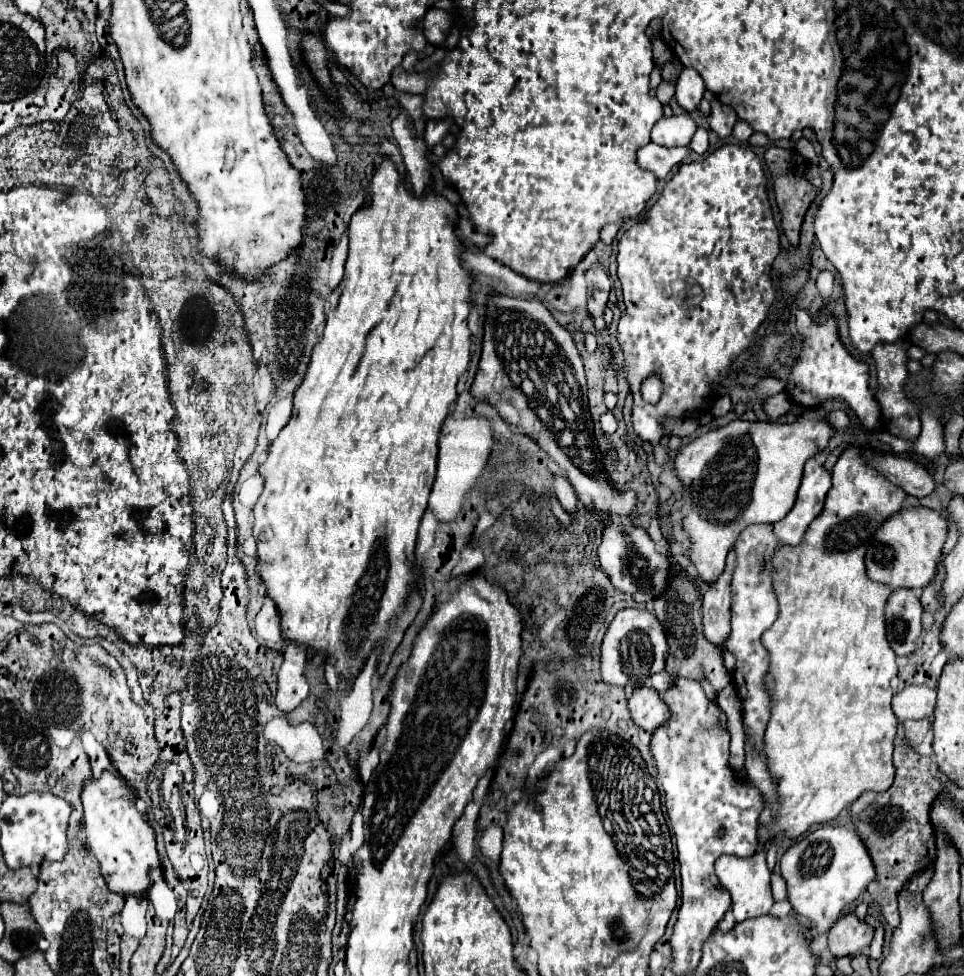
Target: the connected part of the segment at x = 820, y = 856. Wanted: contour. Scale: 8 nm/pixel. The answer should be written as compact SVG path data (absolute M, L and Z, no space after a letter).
M820 826L802 836L786 850L780 868L794 912L806 916L818 932L826 932L844 908L856 902L866 886L876 878L874 862L866 844L856 830L846 826Z

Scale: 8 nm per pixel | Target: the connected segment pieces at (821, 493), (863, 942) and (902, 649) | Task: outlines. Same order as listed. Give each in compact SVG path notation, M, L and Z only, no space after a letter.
M810 458L804 466L802 484L792 510L774 524L774 532L782 540L782 544L798 546L804 540L804 534L810 522L820 514L826 492L830 488L832 488L830 472L814 458Z
M854 914L842 916L828 932L830 952L836 958L864 954L870 948L872 938L874 938L874 928L866 922L860 922Z
M894 590L886 606L886 632L892 650L898 656L910 656L922 634L924 608L912 590Z

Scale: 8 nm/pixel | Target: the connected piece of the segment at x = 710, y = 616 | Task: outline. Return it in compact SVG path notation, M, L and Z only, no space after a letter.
M730 550L726 558L726 570L702 596L704 634L716 646L722 646L724 634L728 634L730 626L730 578L734 568L736 568L736 554L734 550Z

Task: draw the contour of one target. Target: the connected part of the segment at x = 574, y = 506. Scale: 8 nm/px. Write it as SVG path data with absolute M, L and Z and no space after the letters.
M556 474L556 476L554 476L554 490L556 490L556 498L558 498L558 502L562 504L562 508L564 508L568 514L574 514L574 516L576 516L580 502L578 502L578 496L576 496L572 484L570 484L566 478L562 478L560 474Z

